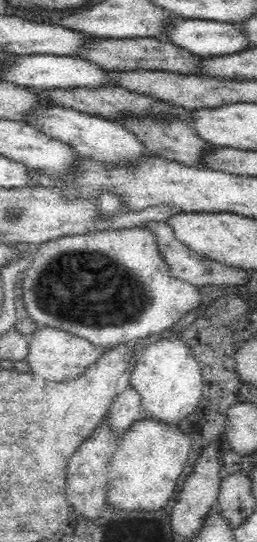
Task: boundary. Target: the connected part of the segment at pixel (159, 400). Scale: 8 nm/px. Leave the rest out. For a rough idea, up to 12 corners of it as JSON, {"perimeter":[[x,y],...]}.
{"perimeter":[[181,339],[149,345],[130,368],[143,417],[176,427],[202,400]]}

